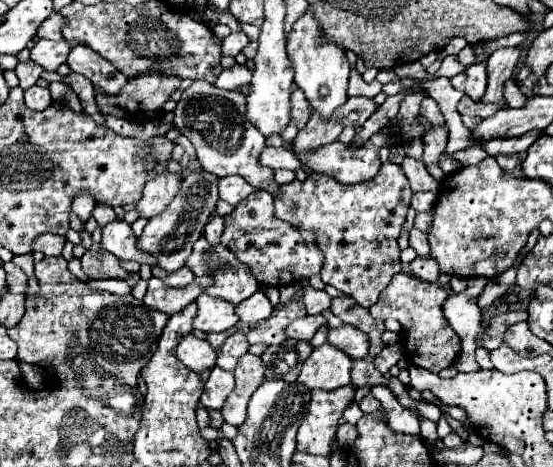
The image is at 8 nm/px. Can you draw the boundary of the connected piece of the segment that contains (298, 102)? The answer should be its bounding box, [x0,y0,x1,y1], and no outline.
[281,88,313,142]

